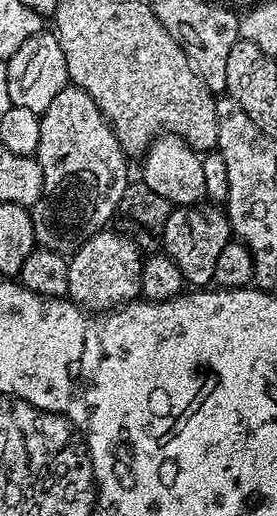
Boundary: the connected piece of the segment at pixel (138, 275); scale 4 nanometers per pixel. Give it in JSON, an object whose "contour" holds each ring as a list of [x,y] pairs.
{"contour":[[[98,232],[85,238],[77,252],[69,258],[69,300],[91,314],[102,315],[137,302],[142,291],[143,254],[138,254],[137,247],[128,238],[110,232]]]}

